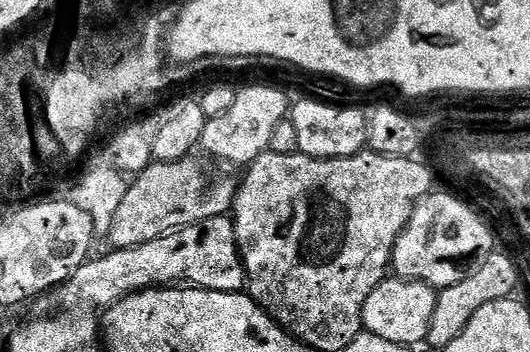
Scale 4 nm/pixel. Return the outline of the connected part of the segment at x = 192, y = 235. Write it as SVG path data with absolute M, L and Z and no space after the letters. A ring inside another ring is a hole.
M228 215L199 221L198 224L188 225L185 229L176 229L164 237L154 239L150 243L142 243L138 247L113 248L111 252L105 257L93 256L85 261L82 267L78 267L75 275L63 286L62 292L66 300L77 301L80 305L97 305L97 310L103 311L130 293L140 293L153 287L195 287L223 293L239 293L246 285L244 262L240 259L236 232L231 216Z

